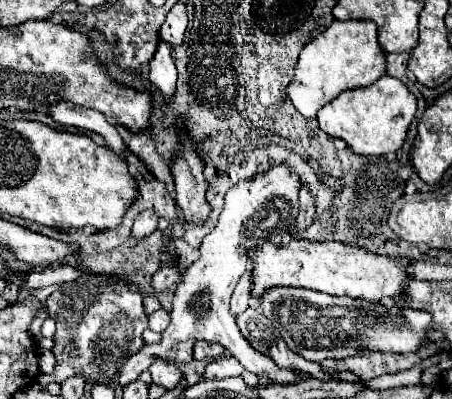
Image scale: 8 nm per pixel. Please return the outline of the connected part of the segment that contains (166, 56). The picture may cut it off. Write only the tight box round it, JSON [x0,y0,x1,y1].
[148,41,176,99]

